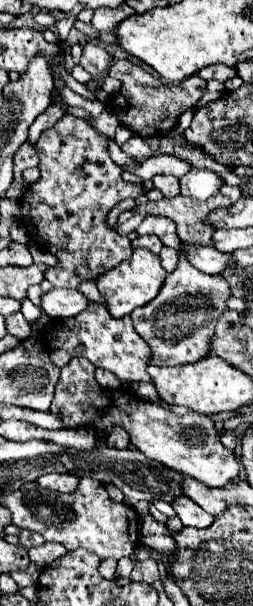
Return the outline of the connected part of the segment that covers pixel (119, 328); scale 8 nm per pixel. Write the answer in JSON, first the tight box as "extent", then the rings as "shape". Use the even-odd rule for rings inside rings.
{"extent":[40,303,150,383],"shape":[[[90,303],[88,309],[84,309],[82,313],[66,319],[66,321],[54,321],[52,329],[42,331],[40,343],[58,367],[66,367],[72,357],[84,355],[96,367],[114,373],[122,381],[132,381],[132,383],[148,383],[150,381],[150,375],[146,373],[148,359],[150,359],[150,347],[134,331],[130,317],[114,319],[108,313],[108,309],[100,303]]]}

